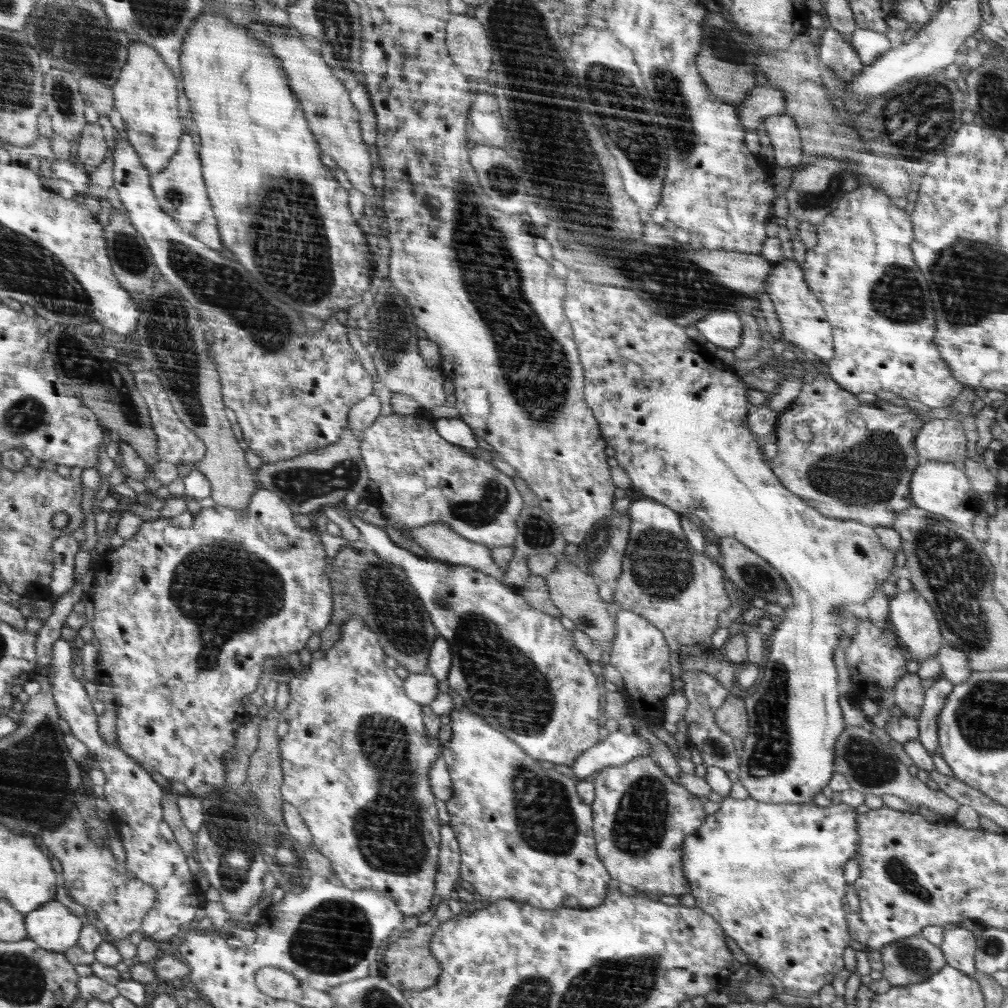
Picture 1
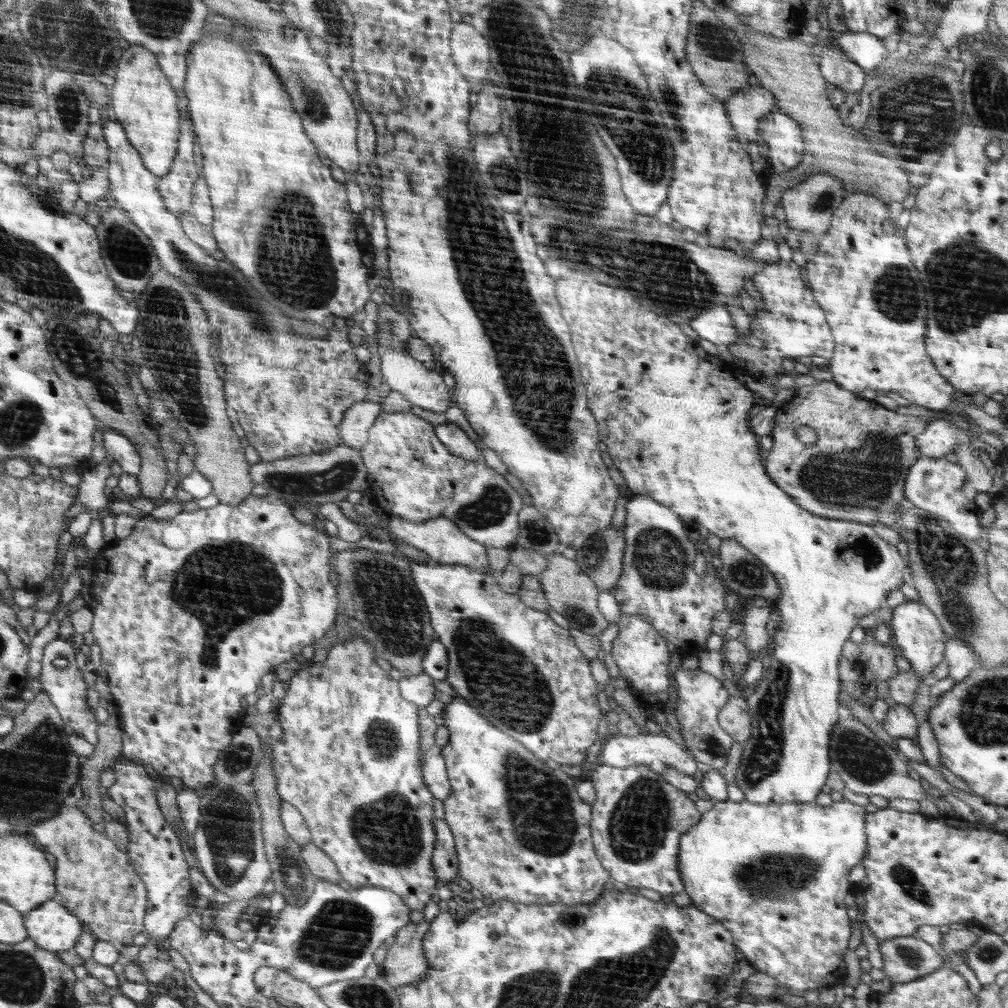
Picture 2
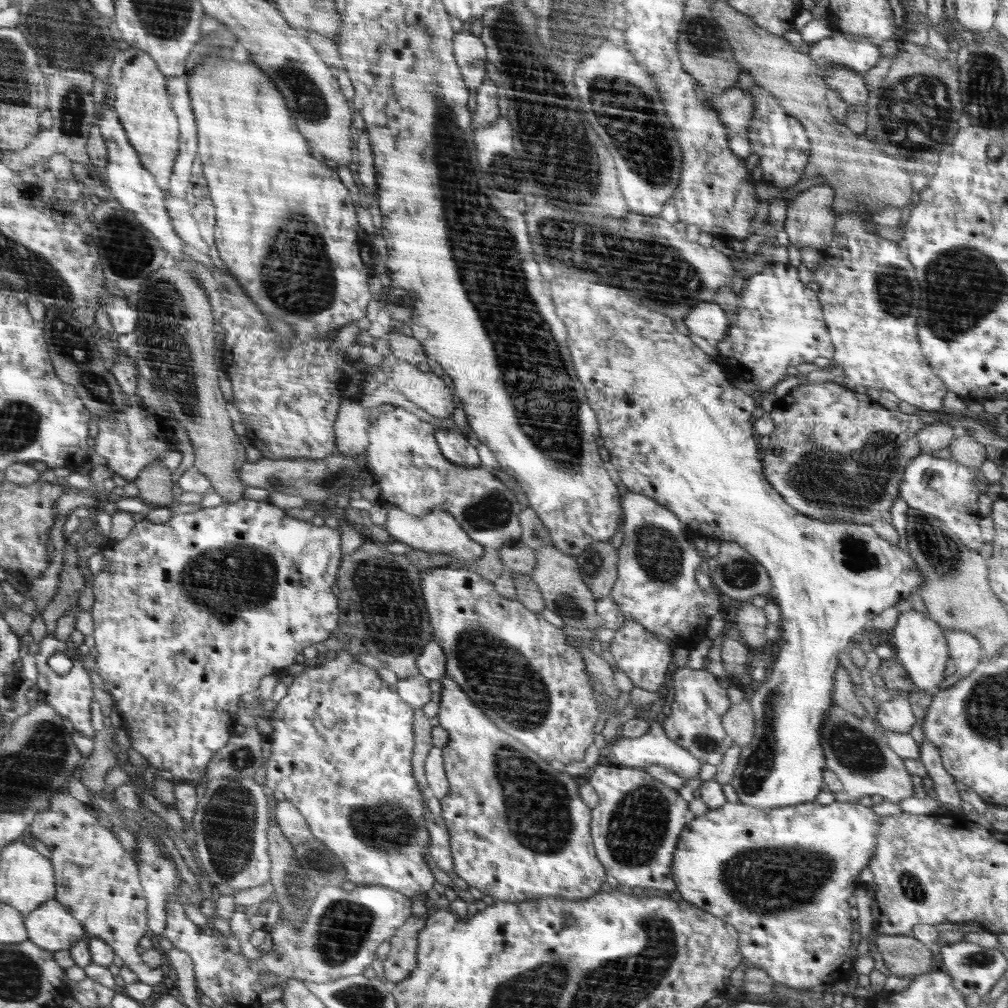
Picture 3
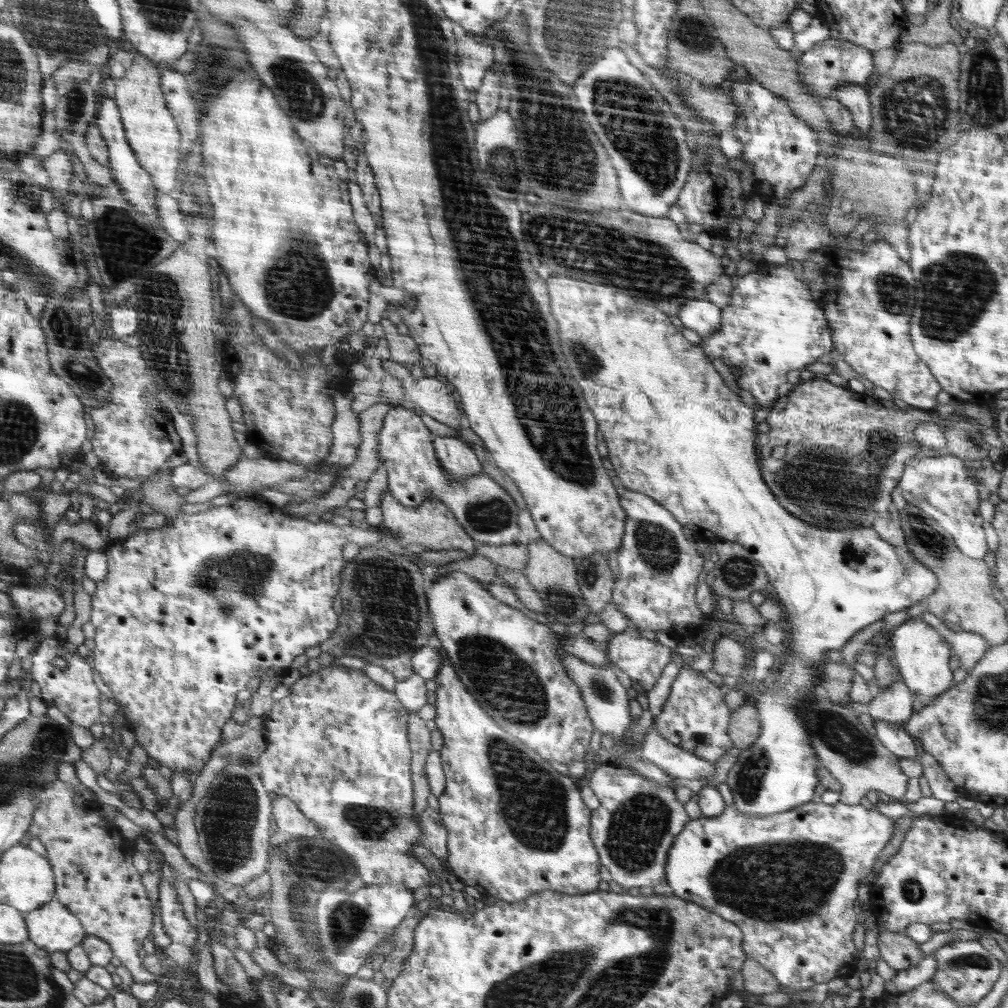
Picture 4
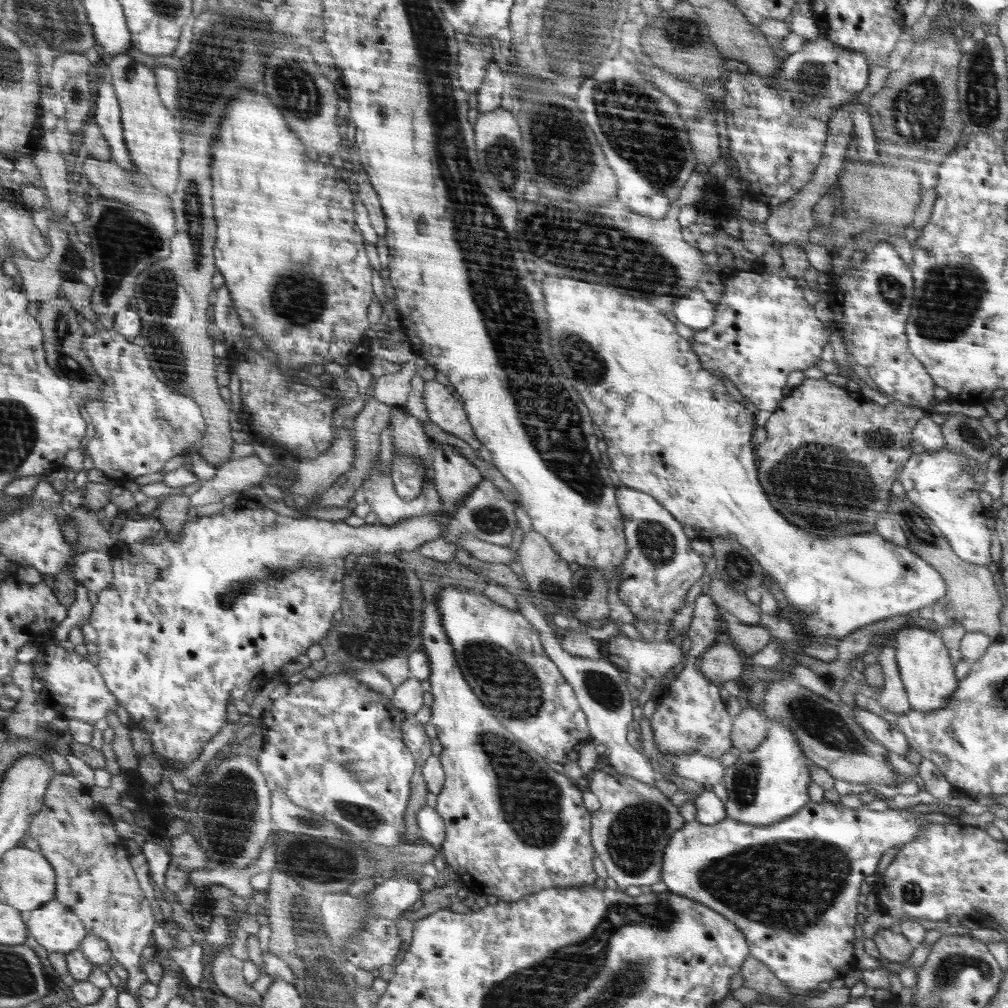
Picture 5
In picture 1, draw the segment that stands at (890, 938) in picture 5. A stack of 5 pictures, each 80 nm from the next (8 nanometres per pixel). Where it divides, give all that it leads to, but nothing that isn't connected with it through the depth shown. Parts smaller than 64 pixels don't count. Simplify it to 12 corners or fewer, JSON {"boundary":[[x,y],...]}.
{"boundary":[[919,934],[880,951],[892,987],[921,983],[947,965]]}

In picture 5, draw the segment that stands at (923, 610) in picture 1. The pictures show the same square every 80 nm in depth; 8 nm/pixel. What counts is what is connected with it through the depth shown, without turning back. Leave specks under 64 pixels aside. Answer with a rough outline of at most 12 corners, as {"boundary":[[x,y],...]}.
{"boundary":[[896,632],[912,710],[946,707],[959,680],[940,633]]}

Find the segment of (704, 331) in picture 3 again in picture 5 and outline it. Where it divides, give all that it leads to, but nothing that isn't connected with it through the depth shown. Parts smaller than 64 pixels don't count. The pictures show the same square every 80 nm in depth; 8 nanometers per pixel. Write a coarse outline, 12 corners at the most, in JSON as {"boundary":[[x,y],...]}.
{"boundary":[[698,288],[671,308],[678,322],[705,331],[716,305]]}

